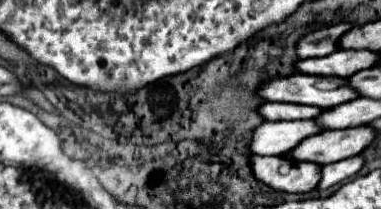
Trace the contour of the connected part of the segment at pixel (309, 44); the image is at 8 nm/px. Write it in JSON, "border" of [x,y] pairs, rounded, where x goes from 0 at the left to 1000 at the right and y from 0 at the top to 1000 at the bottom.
{"border":[[[895,110],[895,120],[843,139],[843,148],[822,148],[806,177],[790,177],[790,196],[780,206],[780,263],[790,282],[869,263],[874,244],[890,234],[895,177],[927,129],[932,129],[927,110]]]}

